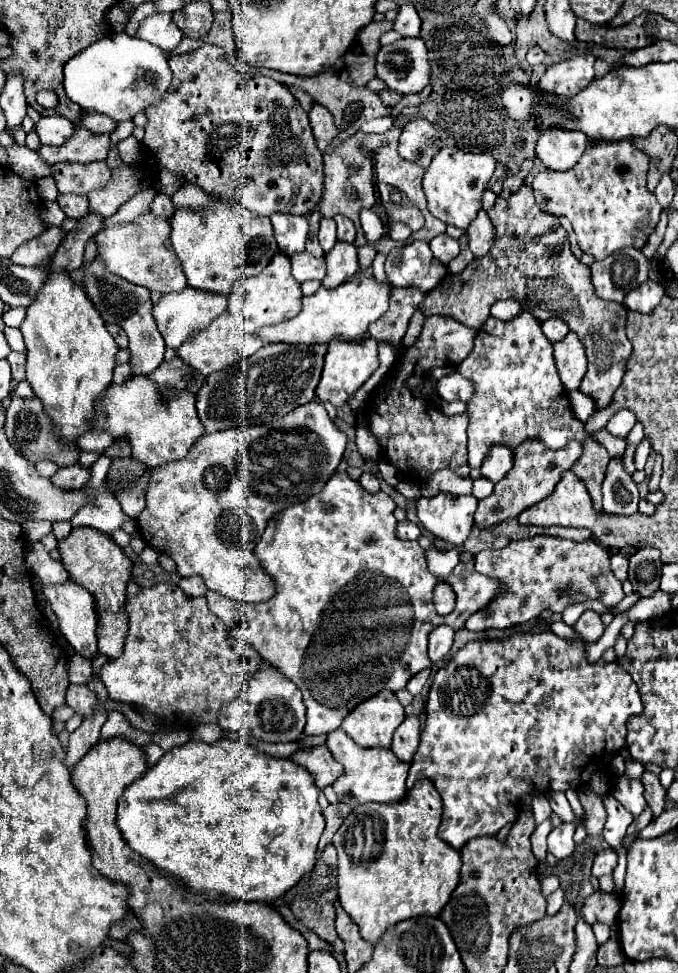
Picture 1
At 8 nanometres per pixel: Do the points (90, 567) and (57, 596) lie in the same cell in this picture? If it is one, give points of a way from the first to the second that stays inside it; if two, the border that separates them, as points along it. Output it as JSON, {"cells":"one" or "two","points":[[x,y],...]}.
{"cells":"two","points":[[70,580],[75,581],[86,591],[89,591],[96,602],[96,611],[98,612],[97,650],[99,654]]}

